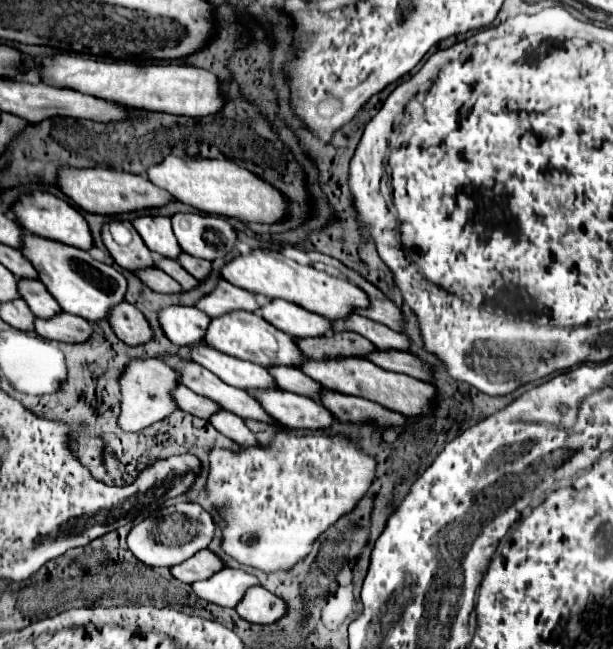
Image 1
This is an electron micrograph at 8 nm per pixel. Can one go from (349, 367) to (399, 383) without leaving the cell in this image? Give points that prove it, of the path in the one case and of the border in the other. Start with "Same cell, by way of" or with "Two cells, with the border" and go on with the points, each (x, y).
Same cell, by way of (374, 373)

